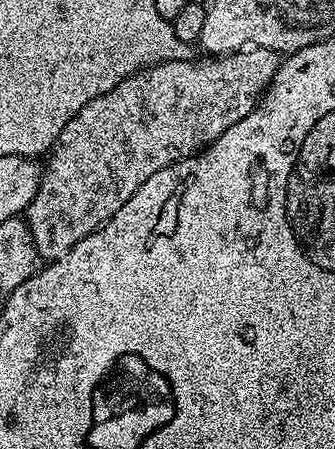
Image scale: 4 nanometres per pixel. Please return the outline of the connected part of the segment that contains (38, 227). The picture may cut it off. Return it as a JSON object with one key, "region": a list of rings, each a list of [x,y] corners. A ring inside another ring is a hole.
{"region":[[[255,46],[247,47],[240,51],[232,51],[229,55],[194,57],[183,61],[157,63],[153,67],[144,67],[143,70],[137,71],[131,77],[119,81],[119,85],[115,85],[115,89],[111,89],[106,95],[95,97],[95,101],[83,105],[83,109],[79,109],[79,113],[75,113],[75,117],[71,117],[71,121],[67,121],[67,125],[63,125],[59,137],[53,142],[52,147],[49,148],[47,158],[43,163],[39,189],[35,193],[29,207],[23,212],[25,224],[29,226],[29,232],[33,238],[34,245],[37,247],[38,256],[45,261],[63,257],[63,253],[67,253],[76,243],[83,241],[83,237],[87,237],[91,232],[97,231],[112,215],[119,213],[119,209],[123,209],[123,205],[127,205],[131,193],[135,193],[135,189],[139,189],[139,185],[143,185],[143,181],[147,181],[147,177],[155,177],[155,173],[159,173],[159,169],[163,169],[168,163],[185,159],[189,155],[196,155],[206,145],[214,143],[227,129],[231,129],[231,125],[235,125],[235,121],[243,121],[243,117],[247,117],[247,113],[251,113],[251,109],[255,109],[255,105],[269,88],[278,66],[278,52],[266,47]]]}

